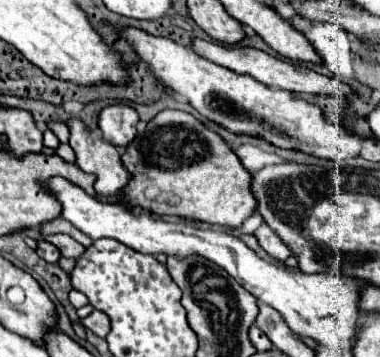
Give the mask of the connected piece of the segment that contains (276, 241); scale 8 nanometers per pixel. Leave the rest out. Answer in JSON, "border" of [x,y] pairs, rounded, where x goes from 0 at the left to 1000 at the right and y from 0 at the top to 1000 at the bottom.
{"border":[[[689,627],[689,633],[674,644],[668,661],[674,661],[684,695],[689,695],[700,711],[711,711],[716,723],[726,723],[726,728],[737,728],[737,734],[753,734],[753,723],[768,717],[768,706],[758,700],[758,689],[742,683],[742,672],[737,672],[700,627]]]}

